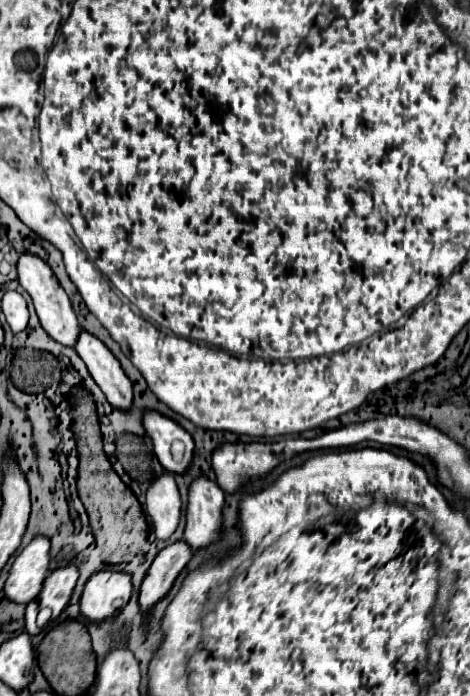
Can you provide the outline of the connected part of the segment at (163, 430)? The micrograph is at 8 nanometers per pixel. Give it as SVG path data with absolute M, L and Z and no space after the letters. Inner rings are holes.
M150 408L142 412L142 426L154 444L154 454L160 460L160 464L172 474L182 474L192 460L192 450L194 450L192 436L178 422ZM174 440L180 440L182 444L180 458L172 454Z

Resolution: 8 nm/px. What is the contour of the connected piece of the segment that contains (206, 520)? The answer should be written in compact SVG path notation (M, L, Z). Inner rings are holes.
M200 474L188 486L188 506L186 506L186 528L184 538L190 546L208 546L220 528L220 512L224 504L222 488L212 482L206 474Z

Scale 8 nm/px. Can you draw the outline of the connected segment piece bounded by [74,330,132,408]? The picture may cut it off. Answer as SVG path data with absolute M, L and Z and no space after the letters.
M80 330L74 350L88 366L90 376L100 386L108 402L116 408L128 408L132 404L132 382L120 368L120 362L106 348L102 340L86 330Z

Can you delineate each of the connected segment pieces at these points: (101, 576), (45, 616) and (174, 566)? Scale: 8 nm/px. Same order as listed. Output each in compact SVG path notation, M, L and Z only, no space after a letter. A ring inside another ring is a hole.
M116 570L94 572L84 582L84 590L80 596L80 612L94 622L112 618L128 602L130 592L130 574Z
M74 564L60 566L50 570L44 578L40 594L26 604L26 632L30 636L38 634L50 620L56 620L58 614L66 608L70 594L78 580L78 568Z
M176 540L170 542L166 548L158 550L142 584L140 584L140 606L144 614L150 612L150 608L170 590L174 578L184 570L192 556L192 550L188 542Z

